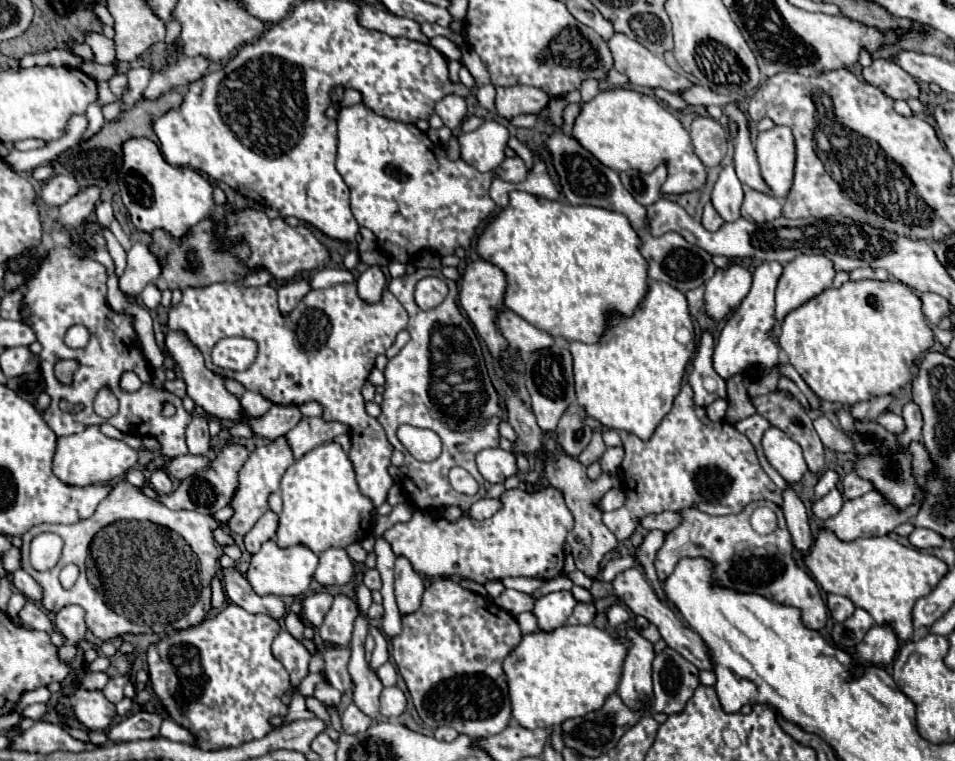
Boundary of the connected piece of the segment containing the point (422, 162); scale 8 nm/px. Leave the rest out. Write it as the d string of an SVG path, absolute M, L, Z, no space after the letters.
M362 104L340 110L336 168L350 188L356 222L374 232L390 258L404 264L420 250L448 256L456 248L468 248L478 226L496 208L488 194L494 176L522 182L528 174L520 156L506 158L496 170L482 174L460 158L450 160L416 126L376 116Z

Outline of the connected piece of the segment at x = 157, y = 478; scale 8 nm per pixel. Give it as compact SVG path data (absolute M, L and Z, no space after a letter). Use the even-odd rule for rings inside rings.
M156 470L156 472L150 476L150 484L152 484L152 488L154 488L158 494L170 494L170 492L172 492L172 480L170 480L170 476L168 476L164 470Z

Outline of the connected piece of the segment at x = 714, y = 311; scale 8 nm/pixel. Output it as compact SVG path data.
M736 262L724 270L718 270L704 290L706 316L716 322L728 318L750 292L750 284L752 274Z

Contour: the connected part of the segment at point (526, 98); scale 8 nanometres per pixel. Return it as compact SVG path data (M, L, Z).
M510 86L496 88L496 110L502 118L514 118L518 114L538 114L546 108L550 96L534 86Z

